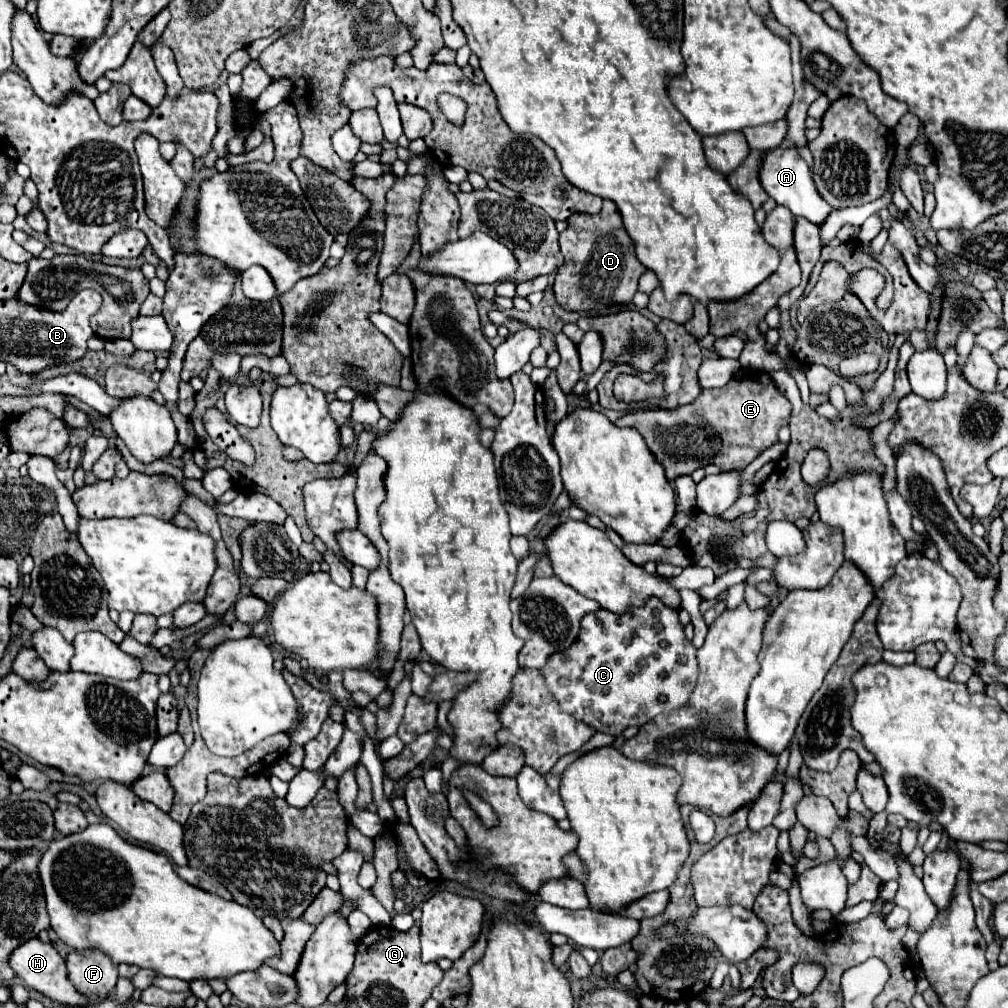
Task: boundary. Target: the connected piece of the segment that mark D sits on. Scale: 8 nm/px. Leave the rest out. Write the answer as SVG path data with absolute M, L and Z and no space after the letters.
M603 200L603 210L599 214L573 214L567 222L567 230L559 236L565 264L557 270L553 284L557 302L567 310L585 314L607 314L603 308L609 304L631 302L645 266L635 258L635 246L623 226L617 206L611 200Z

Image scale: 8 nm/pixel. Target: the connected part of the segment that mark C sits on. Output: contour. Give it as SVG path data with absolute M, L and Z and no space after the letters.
M649 598L647 606L631 608L627 614L611 614L599 608L583 618L577 640L559 654L551 654L551 660L539 670L545 684L563 712L573 714L575 720L585 722L597 732L619 736L629 726L643 726L655 716L667 716L687 704L699 676L697 648L685 638L679 612L671 606L663 606L659 598Z

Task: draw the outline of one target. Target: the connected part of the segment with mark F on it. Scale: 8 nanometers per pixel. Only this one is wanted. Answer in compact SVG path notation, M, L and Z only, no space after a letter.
M69 952L67 972L71 984L87 1000L109 998L119 978L117 966L101 952Z

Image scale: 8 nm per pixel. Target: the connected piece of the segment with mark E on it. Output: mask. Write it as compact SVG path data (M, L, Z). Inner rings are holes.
M741 368L735 378L723 386L705 390L709 402L699 406L699 398L687 406L675 410L637 410L621 416L617 426L633 426L645 438L649 450L665 468L665 476L675 480L681 474L691 474L693 470L715 464L723 472L741 470L751 464L759 454L775 444L777 432L781 426L789 424L791 404L779 390L765 370ZM765 382L765 388L763 388ZM677 458L687 458L677 462Z

